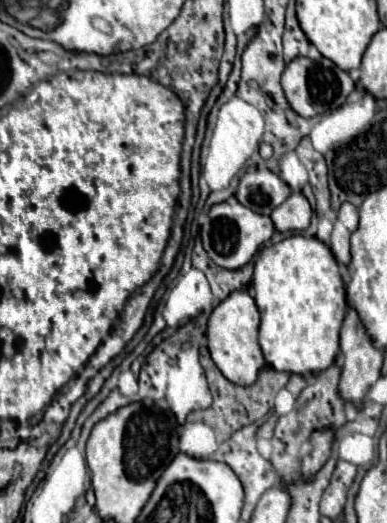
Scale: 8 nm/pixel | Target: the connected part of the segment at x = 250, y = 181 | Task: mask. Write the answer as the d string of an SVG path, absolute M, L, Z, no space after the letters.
M250 168L240 178L234 196L242 206L268 216L290 194L292 190L288 188L288 184L268 168Z

